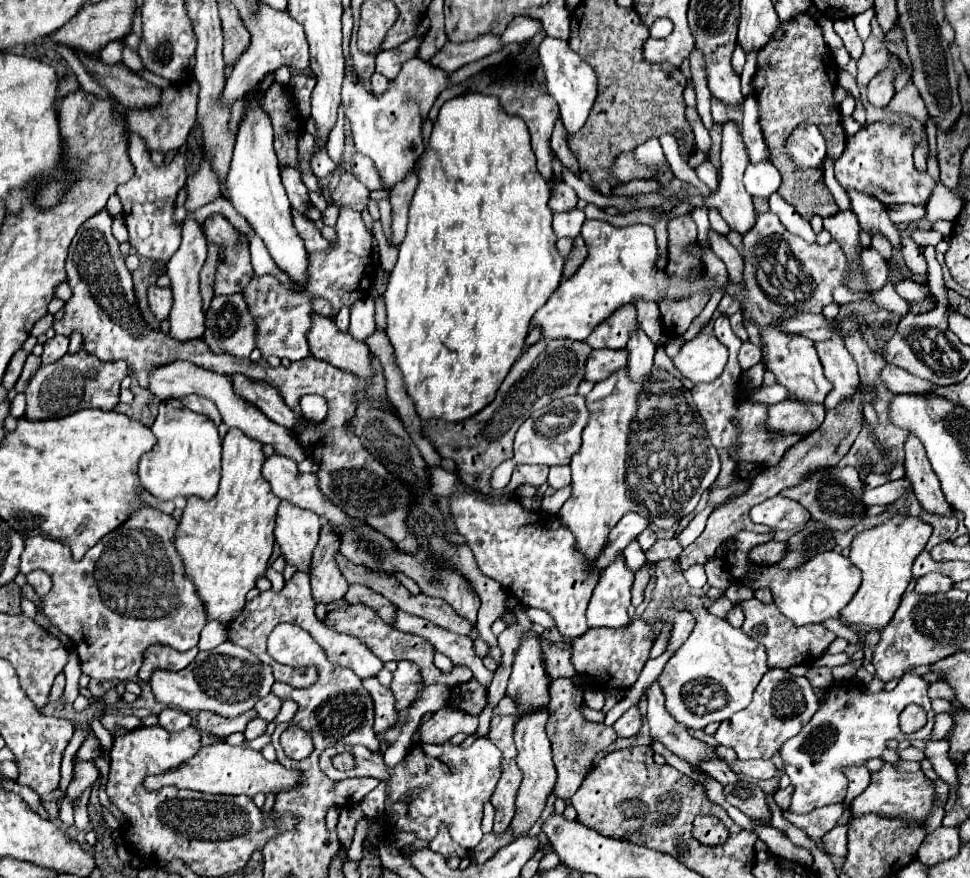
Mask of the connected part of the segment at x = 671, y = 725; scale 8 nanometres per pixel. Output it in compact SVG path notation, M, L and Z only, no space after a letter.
M654 682L646 690L646 698L648 698L648 722L650 722L652 736L656 740L660 740L670 752L688 760L694 766L698 766L698 762L702 762L702 760L718 760L718 756L712 752L712 748L708 744L692 738L686 732L686 726L678 724L666 712L664 696L662 696L658 682Z

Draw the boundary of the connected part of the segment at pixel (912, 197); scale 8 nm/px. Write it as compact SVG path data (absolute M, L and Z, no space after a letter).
M874 122L846 140L844 154L836 160L836 180L842 188L858 190L876 198L886 208L894 204L926 204L934 190L928 172L918 172L912 160L914 138L904 128L886 122Z

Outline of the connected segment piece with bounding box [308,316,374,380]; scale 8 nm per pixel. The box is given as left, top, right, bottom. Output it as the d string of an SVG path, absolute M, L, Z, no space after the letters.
M314 316L312 330L308 332L310 352L340 370L352 372L362 380L368 380L374 372L370 368L370 350L364 342L354 340L348 332L340 332L334 320L326 316Z

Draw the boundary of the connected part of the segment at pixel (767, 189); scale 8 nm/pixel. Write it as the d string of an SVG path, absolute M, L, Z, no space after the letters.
M770 162L748 164L744 172L744 186L752 196L770 196L780 188L780 172Z

